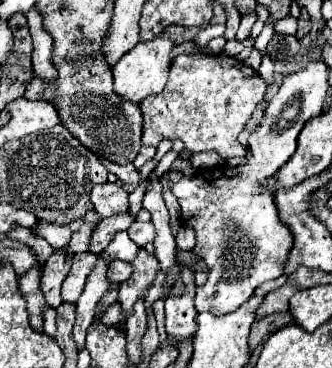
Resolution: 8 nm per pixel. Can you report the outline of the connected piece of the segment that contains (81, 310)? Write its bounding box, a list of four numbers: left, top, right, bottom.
[73,255,111,349]

